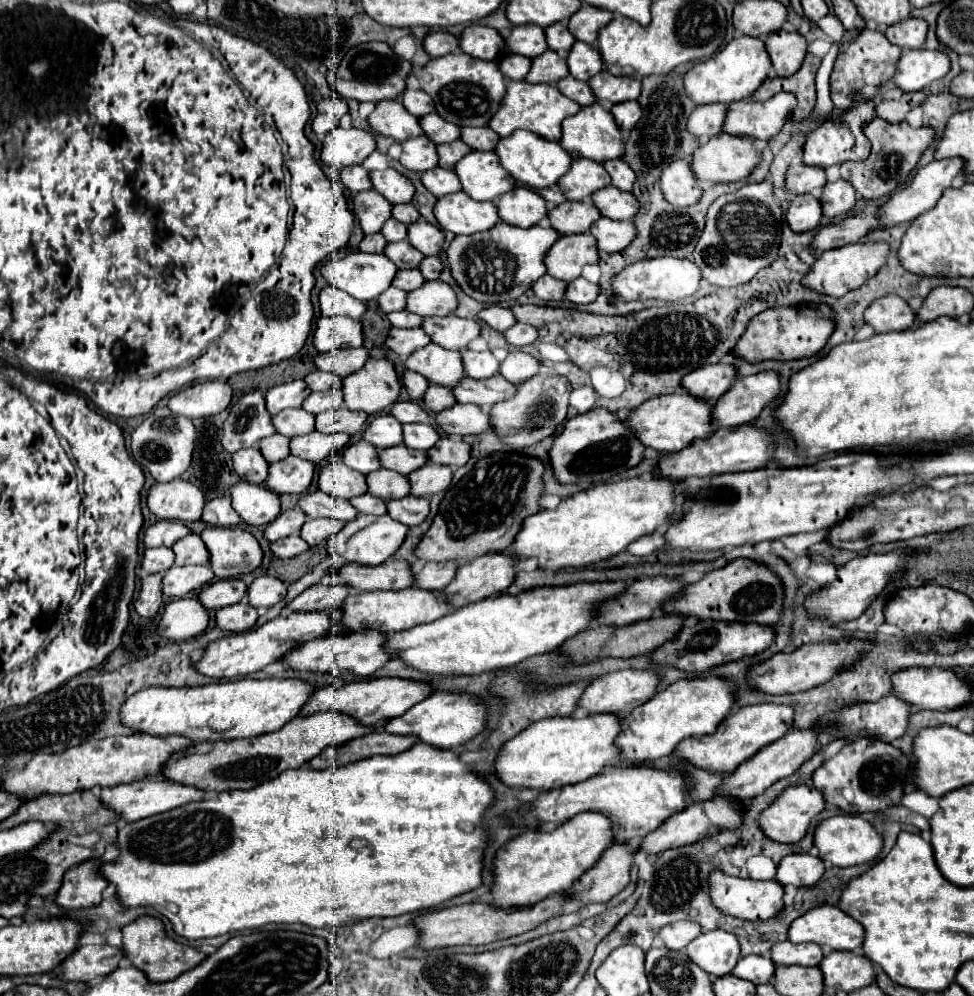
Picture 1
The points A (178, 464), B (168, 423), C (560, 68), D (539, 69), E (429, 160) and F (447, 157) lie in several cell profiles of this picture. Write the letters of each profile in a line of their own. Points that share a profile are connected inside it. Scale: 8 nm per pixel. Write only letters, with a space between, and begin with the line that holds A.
A B
C D
E
F

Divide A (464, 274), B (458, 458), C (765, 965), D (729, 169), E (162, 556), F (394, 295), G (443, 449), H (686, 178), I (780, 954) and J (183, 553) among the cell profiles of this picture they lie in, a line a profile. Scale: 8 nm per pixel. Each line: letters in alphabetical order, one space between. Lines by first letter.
A
B G
C
D
E
F
H
I
J

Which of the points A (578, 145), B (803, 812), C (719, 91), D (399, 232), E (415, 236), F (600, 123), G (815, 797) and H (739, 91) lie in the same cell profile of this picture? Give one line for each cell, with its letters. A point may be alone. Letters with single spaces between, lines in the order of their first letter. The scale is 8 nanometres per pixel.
A F
B G
C H
D
E

